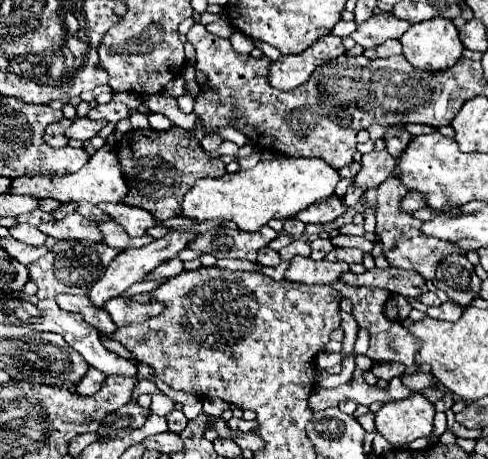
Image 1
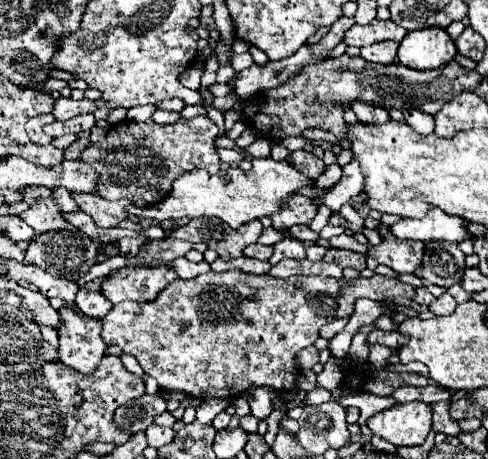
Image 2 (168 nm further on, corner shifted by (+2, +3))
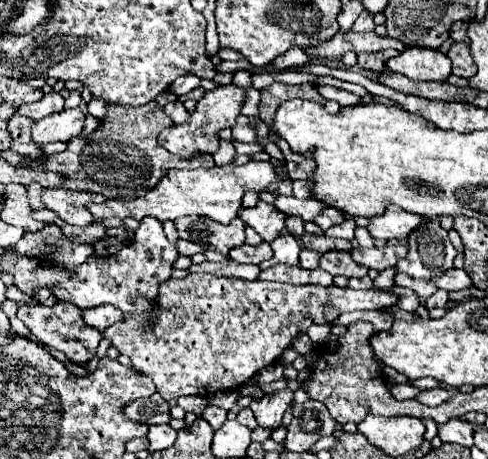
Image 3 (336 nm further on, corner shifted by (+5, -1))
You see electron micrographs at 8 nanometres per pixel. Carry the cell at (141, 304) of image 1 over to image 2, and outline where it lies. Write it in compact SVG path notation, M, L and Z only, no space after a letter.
M169 263L159 267L143 267L143 265L125 265L117 271L111 271L107 279L101 283L101 293L113 303L121 301L153 301L159 291L169 285L169 277L175 275Z

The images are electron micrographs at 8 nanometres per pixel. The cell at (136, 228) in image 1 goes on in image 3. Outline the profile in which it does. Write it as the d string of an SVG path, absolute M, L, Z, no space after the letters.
M64 187L56 189L46 189L42 193L42 201L46 203L48 209L56 211L66 223L72 225L92 225L96 219L88 211L90 203L103 203L107 199L103 195L94 195L86 191L70 191Z

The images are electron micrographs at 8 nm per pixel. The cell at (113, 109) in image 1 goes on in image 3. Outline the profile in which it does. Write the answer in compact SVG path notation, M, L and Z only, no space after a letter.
M48 93L48 95L44 95L38 103L28 103L28 105L22 105L20 107L20 115L26 115L26 117L30 117L30 119L34 119L34 121L38 121L38 119L44 119L44 117L48 117L50 113L58 113L60 109L64 107L64 97L60 95L60 93Z

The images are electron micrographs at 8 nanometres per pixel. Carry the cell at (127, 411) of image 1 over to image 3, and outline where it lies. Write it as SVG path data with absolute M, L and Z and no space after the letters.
M158 393L146 399L136 399L130 405L126 405L126 409L122 411L132 421L146 423L146 425L158 425L170 421L170 405Z

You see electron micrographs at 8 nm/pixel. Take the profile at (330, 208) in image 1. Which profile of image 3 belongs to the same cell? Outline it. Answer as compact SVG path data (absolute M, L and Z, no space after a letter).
M258 201L258 205L252 209L240 209L238 217L246 225L250 225L266 243L272 243L286 227L286 215L278 213L274 205L268 205L264 201Z

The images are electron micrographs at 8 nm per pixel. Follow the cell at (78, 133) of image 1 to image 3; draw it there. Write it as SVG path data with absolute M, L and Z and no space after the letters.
M64 109L62 113L50 115L32 125L32 141L46 145L54 141L70 141L80 135L84 127L84 113L76 109Z

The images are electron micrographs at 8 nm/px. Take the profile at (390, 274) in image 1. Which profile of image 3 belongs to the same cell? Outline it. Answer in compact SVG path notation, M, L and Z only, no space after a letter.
M210 273L188 275L186 279L168 279L160 283L158 297L146 313L124 313L124 319L110 325L102 335L122 355L130 357L134 367L150 377L158 393L170 401L182 395L212 397L218 391L242 387L260 369L276 363L280 355L292 347L296 335L306 333L312 323L332 323L346 311L388 309L398 303L398 297L382 289L354 291L350 287L322 285L288 285L270 281L244 281L234 277L214 277Z

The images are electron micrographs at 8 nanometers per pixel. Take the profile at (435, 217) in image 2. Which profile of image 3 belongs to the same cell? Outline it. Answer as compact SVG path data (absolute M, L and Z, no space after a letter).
M388 205L384 215L372 219L372 223L368 225L368 231L374 239L404 241L406 235L410 235L422 223L426 223L426 217L408 213L408 211L400 209L398 205Z

